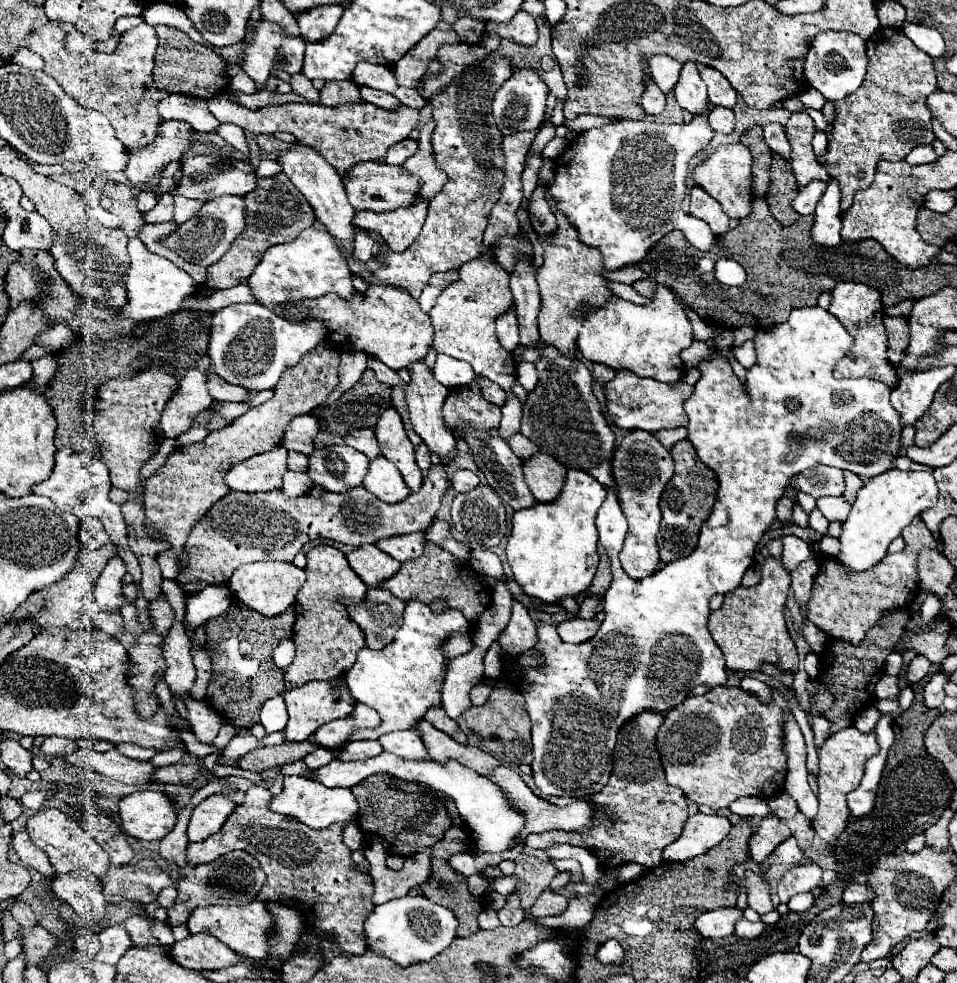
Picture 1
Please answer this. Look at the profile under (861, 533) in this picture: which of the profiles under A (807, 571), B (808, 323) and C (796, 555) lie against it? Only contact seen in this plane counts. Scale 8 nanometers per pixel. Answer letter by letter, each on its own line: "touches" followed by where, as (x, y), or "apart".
A: apart
B: touches (880, 474)
C: apart

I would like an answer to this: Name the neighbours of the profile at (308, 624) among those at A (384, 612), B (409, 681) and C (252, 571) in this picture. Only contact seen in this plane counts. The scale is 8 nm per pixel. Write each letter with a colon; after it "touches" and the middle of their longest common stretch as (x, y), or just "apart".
A: touches (356, 624)
B: touches (354, 662)
C: touches (300, 586)

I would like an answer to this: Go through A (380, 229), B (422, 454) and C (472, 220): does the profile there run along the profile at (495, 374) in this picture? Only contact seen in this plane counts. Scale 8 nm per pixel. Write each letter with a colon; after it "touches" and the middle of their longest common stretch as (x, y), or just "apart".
A: apart
B: apart
C: touches (469, 261)

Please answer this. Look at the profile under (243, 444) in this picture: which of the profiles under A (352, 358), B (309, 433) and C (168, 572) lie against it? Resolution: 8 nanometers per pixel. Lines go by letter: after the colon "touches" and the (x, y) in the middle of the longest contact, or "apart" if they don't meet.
A: touches (336, 384)
B: touches (289, 423)
C: touches (174, 554)

